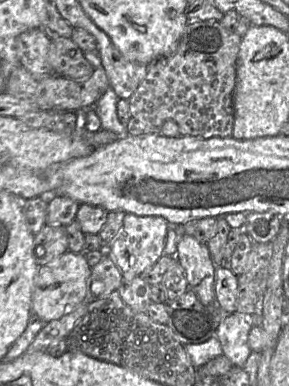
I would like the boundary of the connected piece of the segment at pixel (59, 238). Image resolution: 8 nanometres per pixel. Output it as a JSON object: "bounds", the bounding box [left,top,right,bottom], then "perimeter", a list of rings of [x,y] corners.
{"bounds":[33,225,68,266],"perimeter":[[[47,225],[34,235],[33,258],[38,266],[45,265],[68,251],[65,227]]]}

